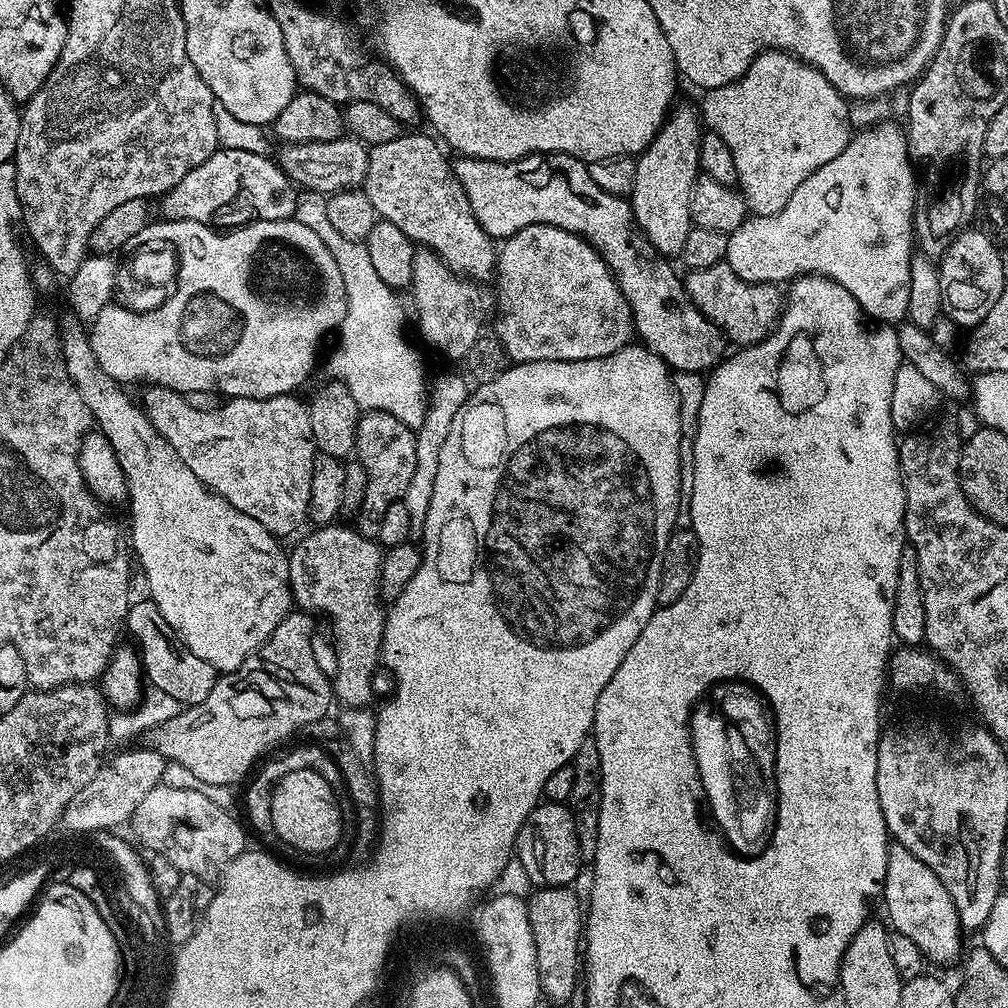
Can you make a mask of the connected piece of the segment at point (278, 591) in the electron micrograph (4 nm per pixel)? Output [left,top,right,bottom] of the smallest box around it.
[58,314,293,674]

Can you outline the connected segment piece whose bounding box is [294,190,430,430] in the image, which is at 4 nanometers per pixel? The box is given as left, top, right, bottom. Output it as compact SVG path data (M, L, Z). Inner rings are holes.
M301 191L296 198L294 219L322 238L326 250L334 254L334 262L338 262L342 283L346 286L346 318L342 318L335 337L336 349L328 360L328 372L332 375L329 377L344 384L364 412L392 414L398 422L406 422L406 426L417 430L426 418L430 380L424 377L419 354L404 337L406 321L399 295L378 278L363 242L342 238L342 234L334 230L326 214L325 193Z

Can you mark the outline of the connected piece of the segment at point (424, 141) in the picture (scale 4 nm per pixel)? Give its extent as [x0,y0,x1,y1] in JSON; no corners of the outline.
[362,130,497,282]

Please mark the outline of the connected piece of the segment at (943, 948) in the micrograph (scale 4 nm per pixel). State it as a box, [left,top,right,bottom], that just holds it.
[882,843,962,965]

